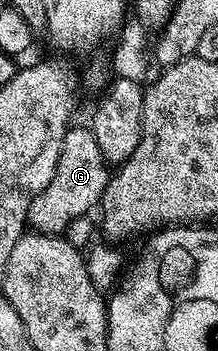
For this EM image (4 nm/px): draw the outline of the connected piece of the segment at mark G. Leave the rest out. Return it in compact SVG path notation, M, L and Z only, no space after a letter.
M69 126L50 185L32 198L28 210L31 230L39 231L42 235L63 236L72 222L89 214L93 210L91 207L99 204L110 178L110 164L105 161L94 133L87 126L76 126Z

